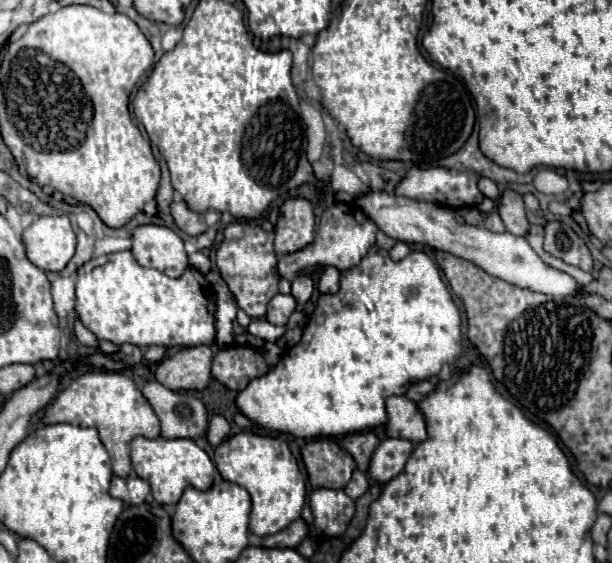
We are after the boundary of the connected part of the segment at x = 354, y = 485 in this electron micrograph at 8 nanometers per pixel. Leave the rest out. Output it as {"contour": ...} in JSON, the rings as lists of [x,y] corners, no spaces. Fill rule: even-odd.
{"contour":[[[356,470],[356,472],[352,474],[352,480],[348,482],[348,486],[344,488],[344,492],[346,492],[352,500],[356,500],[356,498],[360,498],[366,490],[368,490],[368,476],[366,476],[364,472]]]}

